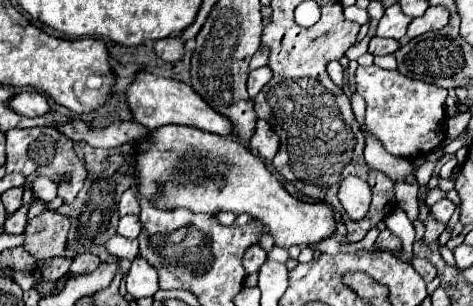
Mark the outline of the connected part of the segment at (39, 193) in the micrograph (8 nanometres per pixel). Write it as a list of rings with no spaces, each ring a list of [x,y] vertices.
[[[35,177],[31,181],[31,191],[33,191],[35,197],[39,197],[43,201],[49,201],[49,199],[55,199],[57,197],[57,187],[47,177]]]

